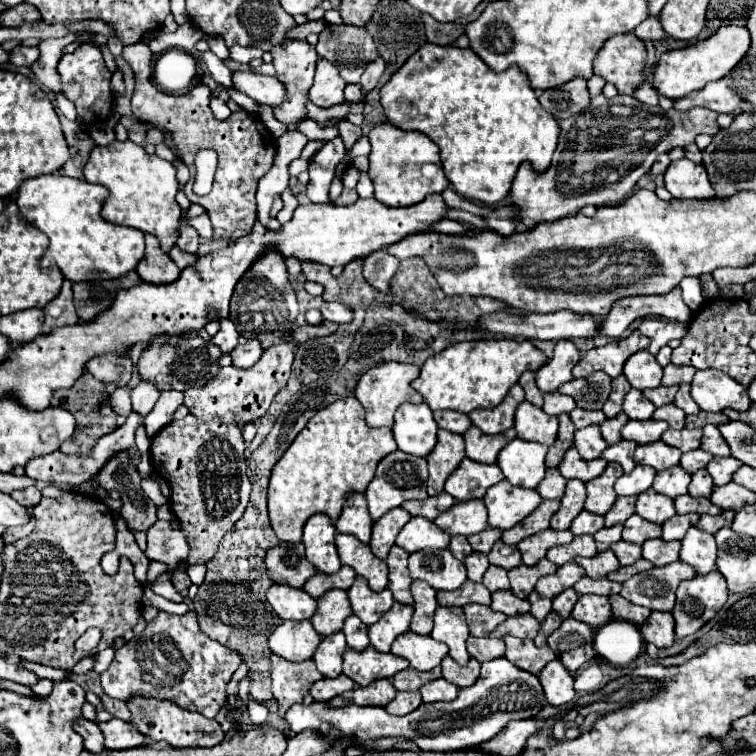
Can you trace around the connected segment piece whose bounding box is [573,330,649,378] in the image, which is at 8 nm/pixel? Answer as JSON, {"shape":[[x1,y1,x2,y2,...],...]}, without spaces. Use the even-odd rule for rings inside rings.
{"shape":[[633,330,633,334,627,338,619,338,619,340,605,344,605,346,587,350,581,356,581,360,577,362,577,366,573,368,573,376,585,378,597,370,603,370,607,376,617,378,619,374,623,374,625,360,631,354,645,350,647,346,649,346,649,338,645,338,639,330]]}

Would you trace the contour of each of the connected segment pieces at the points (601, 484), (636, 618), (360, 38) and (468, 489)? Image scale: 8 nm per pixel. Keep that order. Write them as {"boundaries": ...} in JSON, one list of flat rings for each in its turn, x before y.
{"boundaries":[[[611,462,611,464,607,464,607,468,601,476,587,482,587,500,585,500,587,512,603,516,613,506,613,502,617,498,613,484,621,474,623,474,623,468,615,462]],[[619,594,611,596,611,598,609,598,609,602,611,602,613,614,615,614,617,618,627,620,627,622,633,622,633,624,643,624,643,622,649,618,649,614,651,614,651,610,649,610,649,608,635,606,635,604,627,602,627,600,625,600,623,596,619,596]],[[331,26,319,34,317,54,329,62,333,62,345,82,357,84,365,64,377,56,377,48,373,38,365,28,355,26]],[[465,458,459,468,447,478,445,492,455,500,473,500,483,498,485,490,503,480,503,472,497,464,479,464,471,458]]]}

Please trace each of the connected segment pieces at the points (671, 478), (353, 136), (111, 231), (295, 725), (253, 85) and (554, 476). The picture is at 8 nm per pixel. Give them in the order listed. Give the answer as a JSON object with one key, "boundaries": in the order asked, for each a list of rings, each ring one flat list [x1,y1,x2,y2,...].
{"boundaries":[[[673,466,669,470,657,472,653,488,659,494,665,494,669,498,677,498,681,494,687,494,687,486,691,482,691,474,685,472,681,466]],[[345,118,337,124,337,128,339,128,339,134,341,134,341,138,343,138,345,150,347,150,347,154,349,154,351,148,353,148,353,144,355,144,355,140,361,136,361,128,355,126,355,124,351,124,351,122,345,120]],[[53,174,47,176,37,176,37,178,29,178,21,184,19,192,17,192,17,206,19,212,23,214,23,218,37,226,41,232,47,234,49,238,49,248,41,260,43,266,51,266,57,264,59,270,63,272,63,276,69,282,93,282,97,278,105,280,105,278,119,278,125,276,127,272,135,270,135,266,139,264,139,260,143,258,143,250,145,250,145,242,143,242,143,232,137,228,129,228,129,226,117,226,117,224,109,224,101,218,101,208,103,200,97,202,97,192,109,192,105,190,105,186,97,186,97,184,89,184,85,180,77,180,77,178,59,178]],[[497,658,481,664,481,676,477,682,465,690,459,688,459,696,451,702,437,702,437,704,421,704,413,714,407,716,393,716,385,708,375,708,375,706,357,706,349,704,343,708,331,708,325,702,313,702,309,706,305,704,293,704,285,712,285,720,291,728,291,732,299,734,303,730,315,730,323,740,329,744,349,740,353,746,367,746,379,738,405,738,415,742,421,750,439,750,439,752,449,752,449,750,461,750,461,748,475,748,481,746,483,742,489,742,489,738,497,736,511,720,523,720,523,718,535,718,539,710,545,706,545,694,541,688,541,682,537,676,513,666,507,658]],[[235,72,233,86,269,108,277,108,279,102,285,100,285,86,271,76,255,72]],[[547,468,545,478,537,486,537,492,541,494,541,498,563,498,565,484,567,480,561,476,557,468]]]}

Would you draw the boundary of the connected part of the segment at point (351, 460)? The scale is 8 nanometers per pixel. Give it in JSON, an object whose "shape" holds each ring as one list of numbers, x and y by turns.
{"shape":[[355,396,341,398,333,404,329,404,327,408,319,410,309,420,309,426,305,426,305,430,301,430,301,434,297,434,297,438,293,440,293,446,289,446,289,450,285,450,285,454,281,456,281,460,277,462,277,466,273,468,273,474,269,478,269,490,267,490,269,518,271,518,271,526,277,534,277,538,281,542,299,542,303,524,307,522,309,516,313,516,317,512,323,512,331,520,337,520,345,498,353,492,363,492,367,488,367,484,371,482,371,478,375,476,375,468,377,468,379,460,387,454,391,454,393,450,397,450,397,444,395,444,391,428,369,428,365,424,363,406]]}

